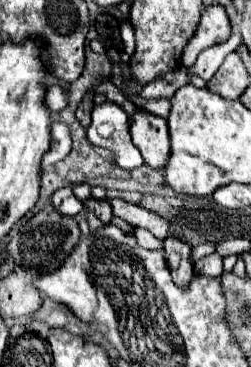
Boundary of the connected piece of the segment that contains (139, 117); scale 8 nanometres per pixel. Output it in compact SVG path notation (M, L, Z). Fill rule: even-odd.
M136 110L130 122L132 142L150 168L162 170L170 156L168 122L146 110Z

